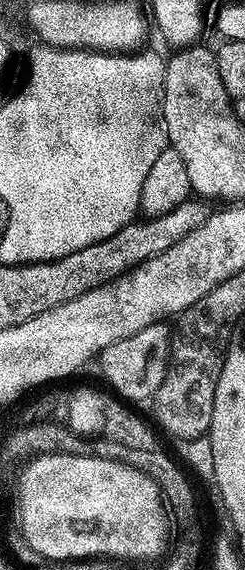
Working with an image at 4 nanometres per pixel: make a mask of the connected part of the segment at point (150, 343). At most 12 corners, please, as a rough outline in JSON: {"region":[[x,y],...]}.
{"region":[[157,322],[102,351],[109,389],[153,399],[172,369],[172,330]]}

